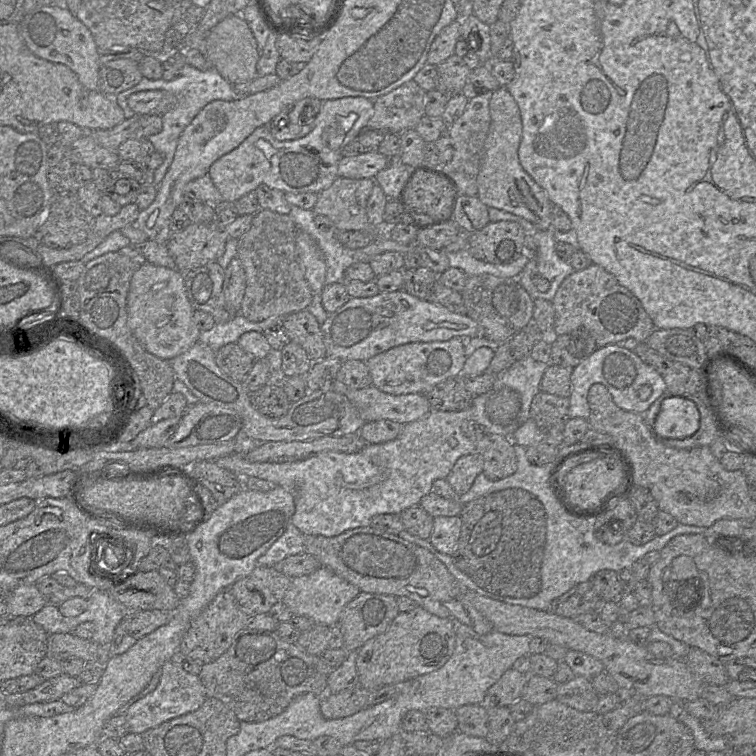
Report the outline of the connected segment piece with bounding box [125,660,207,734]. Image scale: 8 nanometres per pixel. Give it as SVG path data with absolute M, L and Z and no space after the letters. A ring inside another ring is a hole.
M171 660L162 665L161 671L157 687L127 709L125 717L129 732L143 734L148 729L197 710L206 700L207 695L198 675L187 672Z

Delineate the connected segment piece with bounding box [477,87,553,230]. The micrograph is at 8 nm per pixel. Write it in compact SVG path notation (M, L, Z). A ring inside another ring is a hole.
M499 87L492 92L489 110L491 121L477 175L477 197L487 207L520 216L540 230L552 227L553 204L544 189L523 169L519 161L518 148L522 135L522 120L518 104L506 87Z

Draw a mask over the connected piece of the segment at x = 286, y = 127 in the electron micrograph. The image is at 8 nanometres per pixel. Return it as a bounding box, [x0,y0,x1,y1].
[269,97,323,141]

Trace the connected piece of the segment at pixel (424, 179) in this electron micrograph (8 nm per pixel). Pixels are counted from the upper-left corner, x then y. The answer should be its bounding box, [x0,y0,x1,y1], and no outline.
[403,171,457,219]

